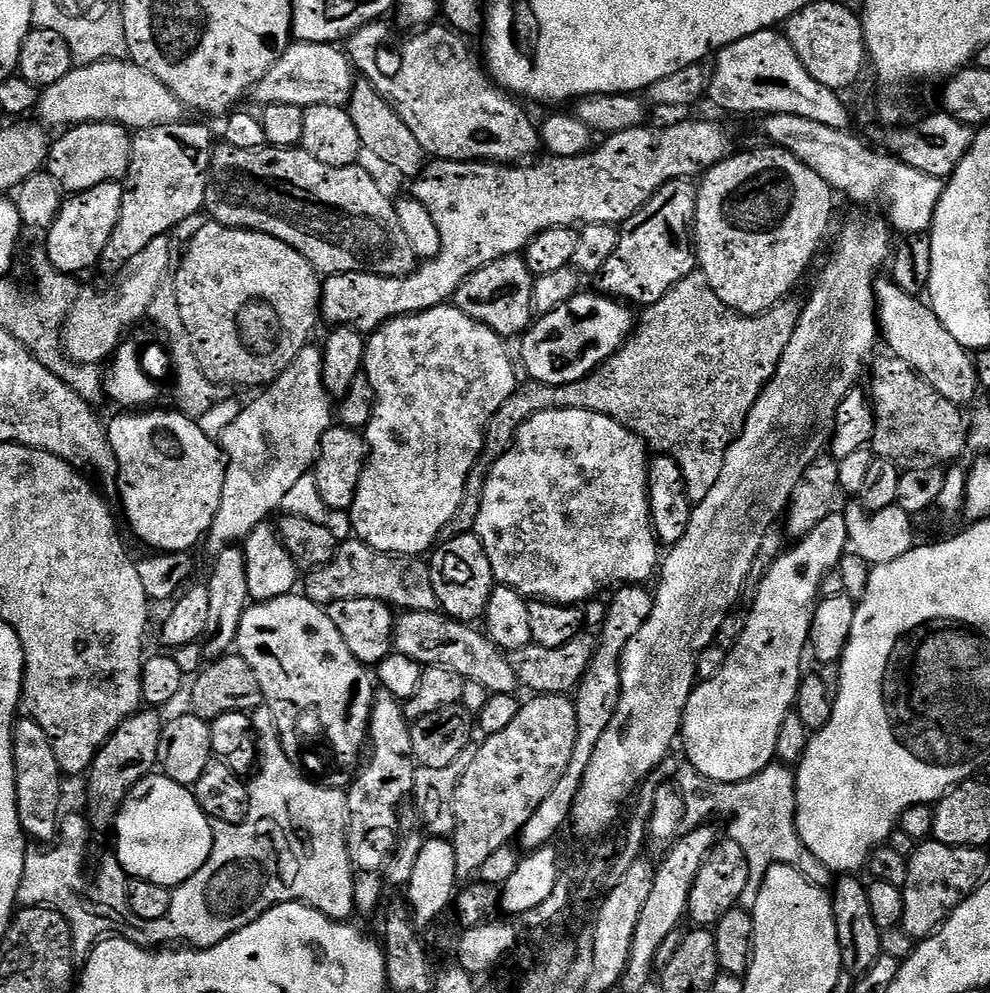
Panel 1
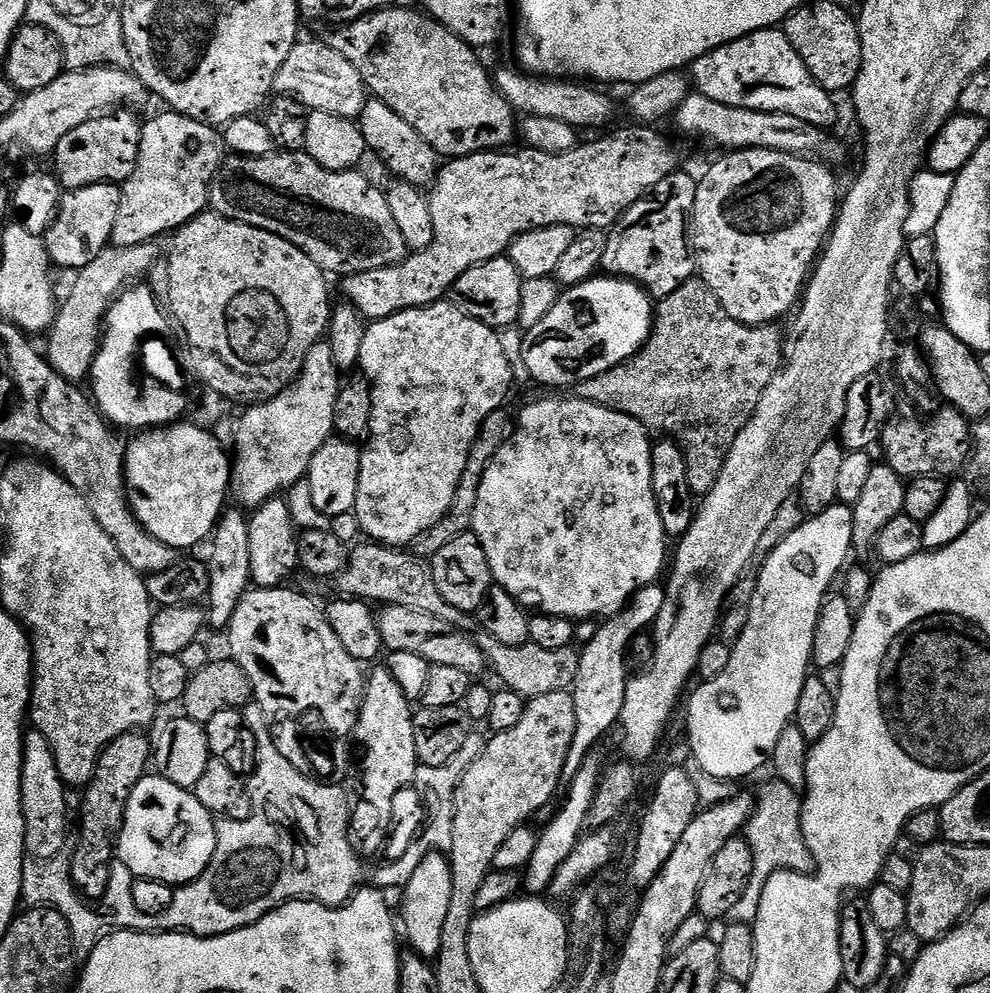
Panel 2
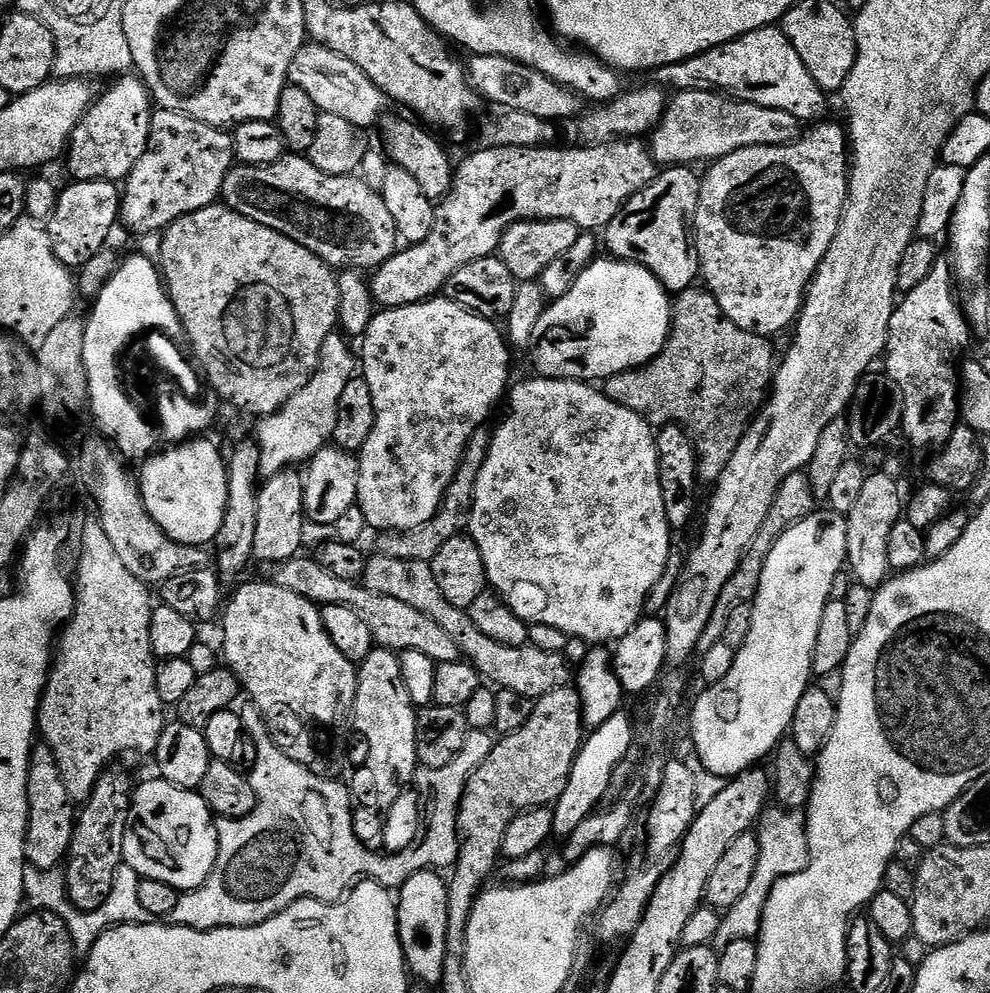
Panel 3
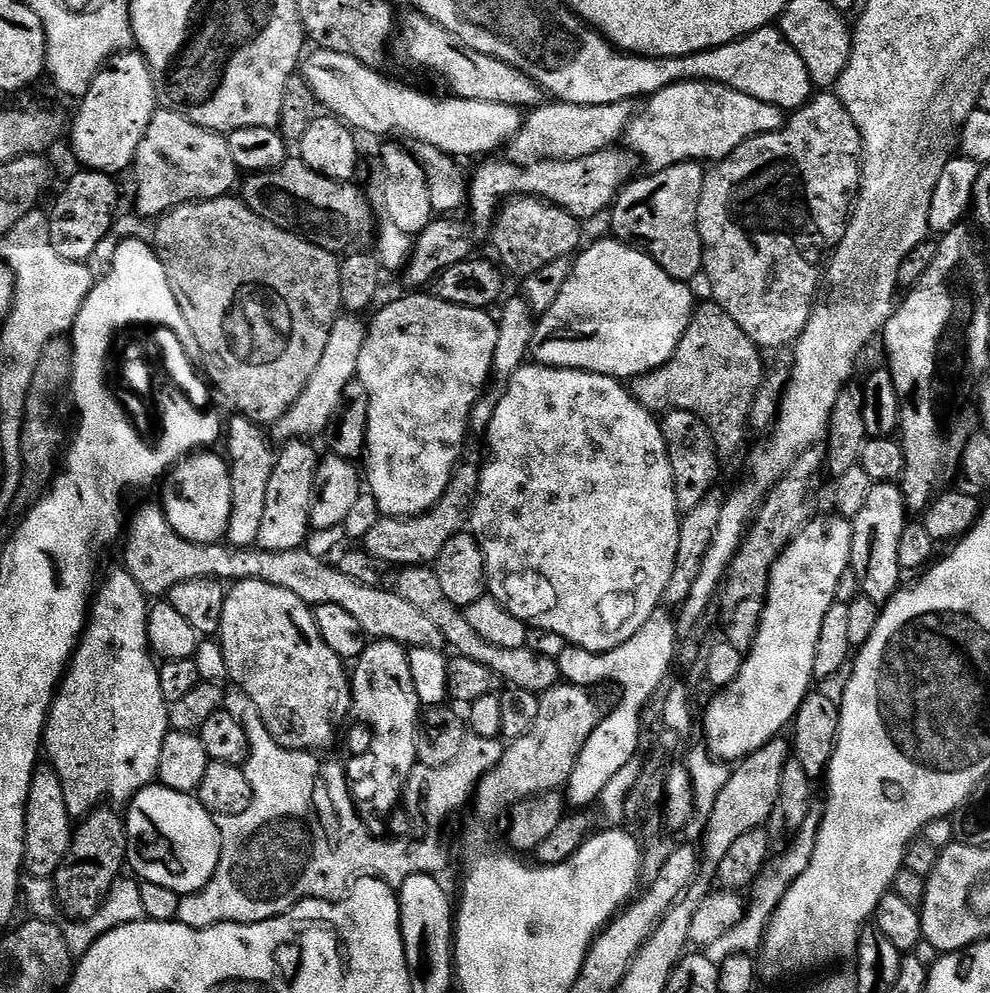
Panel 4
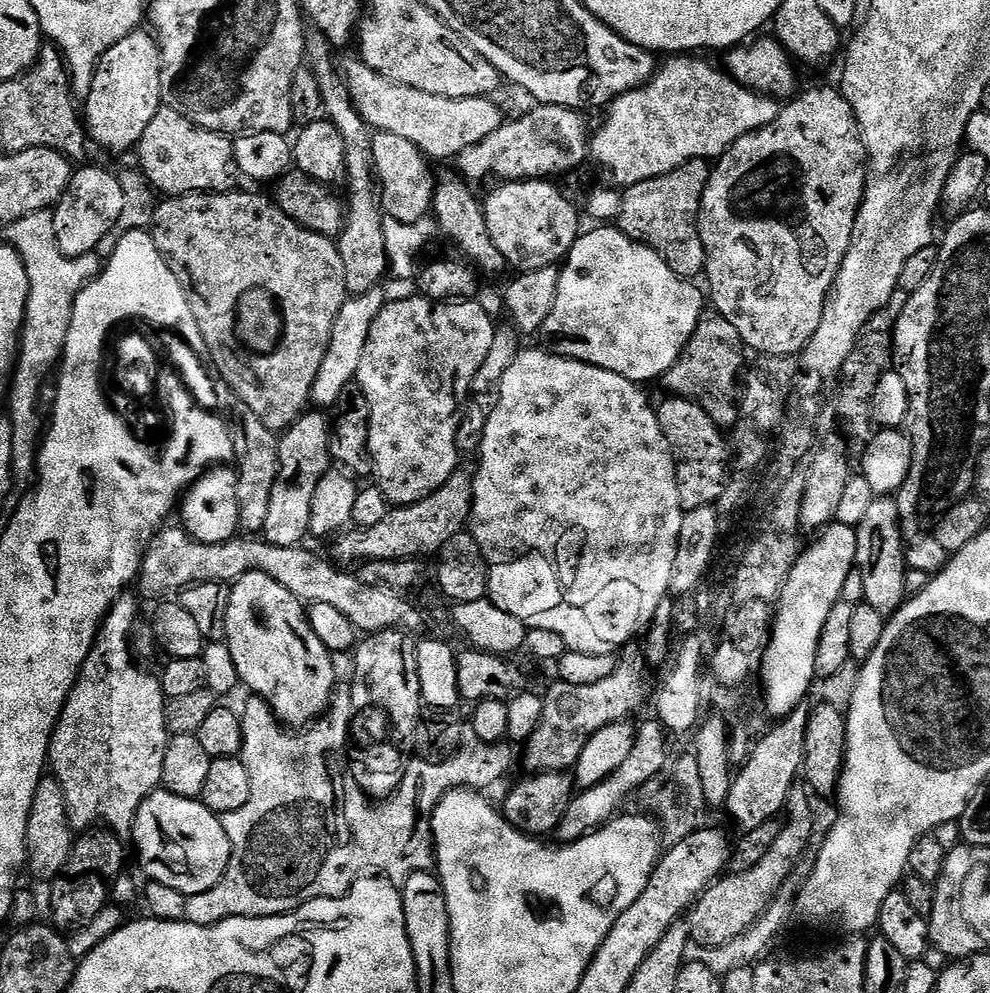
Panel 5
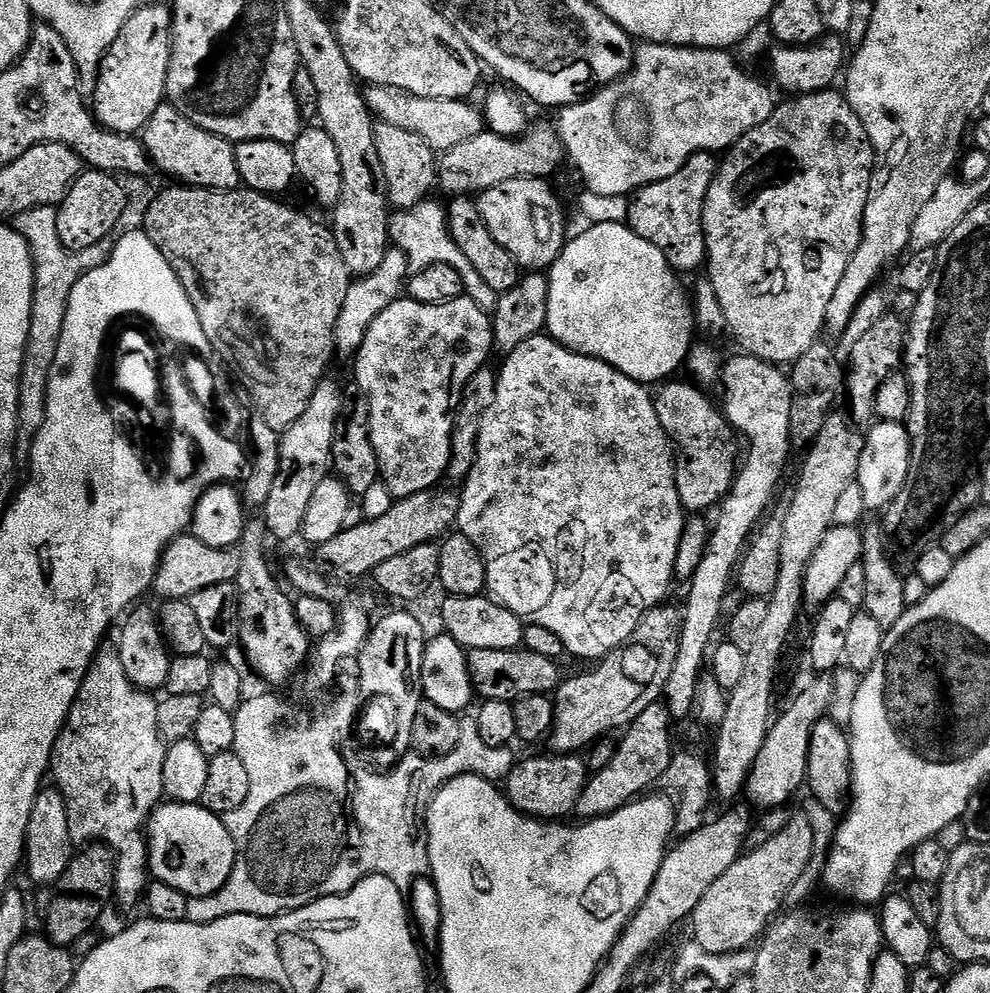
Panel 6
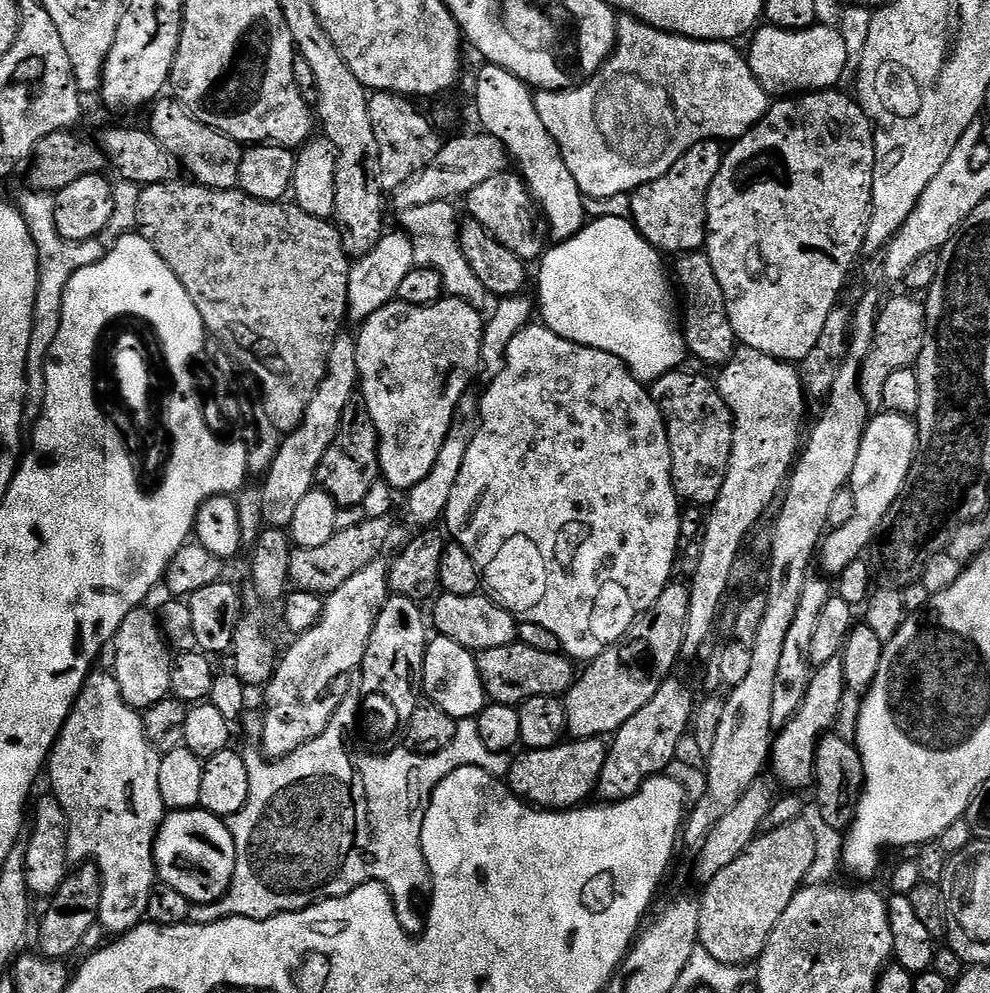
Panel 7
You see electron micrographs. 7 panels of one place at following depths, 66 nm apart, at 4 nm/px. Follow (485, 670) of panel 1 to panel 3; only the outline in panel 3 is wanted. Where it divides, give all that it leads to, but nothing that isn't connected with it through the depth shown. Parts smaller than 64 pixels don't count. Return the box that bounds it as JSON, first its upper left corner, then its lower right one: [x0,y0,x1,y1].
[270,554,458,665]

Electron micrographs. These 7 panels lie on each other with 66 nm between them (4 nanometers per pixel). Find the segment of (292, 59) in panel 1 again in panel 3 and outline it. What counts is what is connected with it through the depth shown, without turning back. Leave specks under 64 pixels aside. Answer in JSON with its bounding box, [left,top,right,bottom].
[288,43,386,130]

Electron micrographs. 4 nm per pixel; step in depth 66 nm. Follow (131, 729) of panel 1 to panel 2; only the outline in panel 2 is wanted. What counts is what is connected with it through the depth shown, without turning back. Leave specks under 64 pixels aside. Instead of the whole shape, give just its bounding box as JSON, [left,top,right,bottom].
[70,730,154,901]

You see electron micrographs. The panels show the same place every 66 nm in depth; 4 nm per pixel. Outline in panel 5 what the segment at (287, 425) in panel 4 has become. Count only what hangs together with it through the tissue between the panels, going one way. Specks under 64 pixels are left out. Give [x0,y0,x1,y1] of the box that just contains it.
[310,286,386,409]

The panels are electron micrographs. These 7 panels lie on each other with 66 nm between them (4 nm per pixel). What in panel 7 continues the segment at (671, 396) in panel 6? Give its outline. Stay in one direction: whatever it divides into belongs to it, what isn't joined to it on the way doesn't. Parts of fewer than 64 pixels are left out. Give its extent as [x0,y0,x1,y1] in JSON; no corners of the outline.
[651,370,732,506]

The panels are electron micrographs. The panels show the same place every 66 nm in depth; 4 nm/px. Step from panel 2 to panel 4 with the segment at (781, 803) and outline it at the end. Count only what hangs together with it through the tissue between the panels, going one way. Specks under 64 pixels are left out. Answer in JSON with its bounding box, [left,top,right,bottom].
[703,811,821,965]

